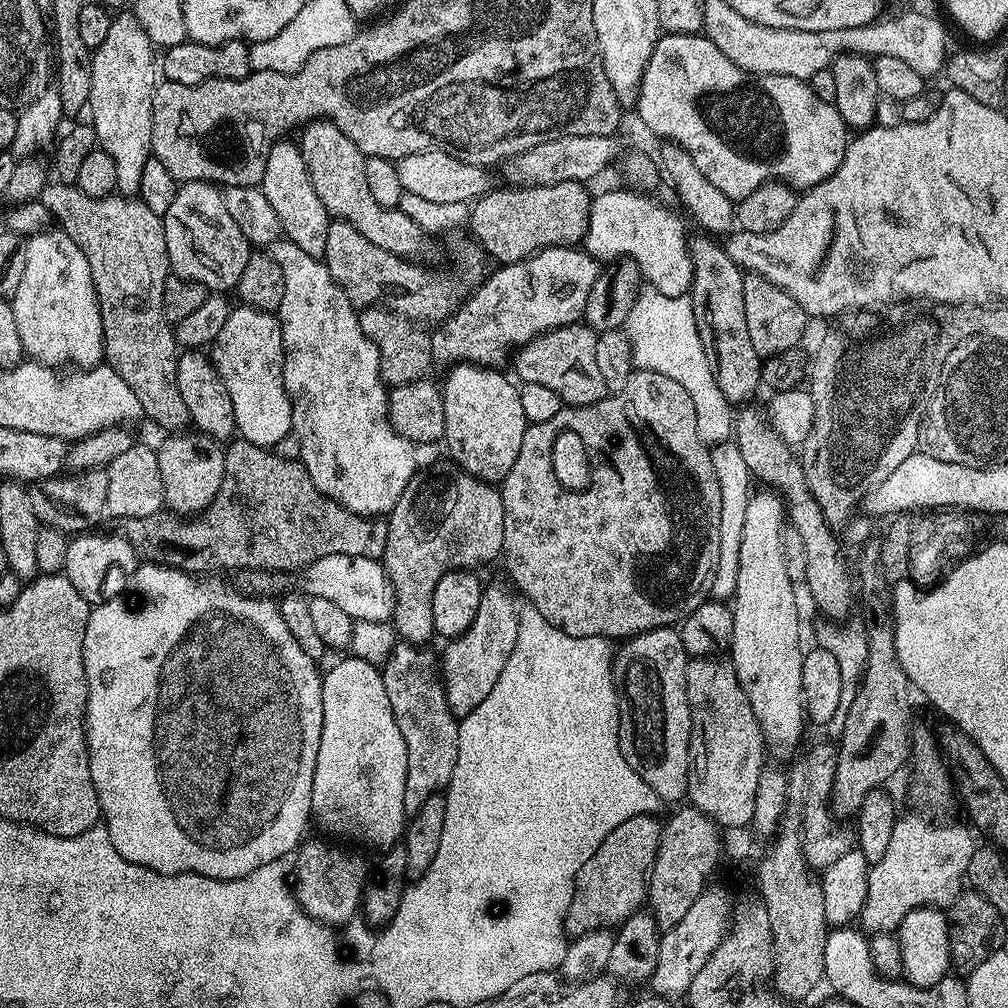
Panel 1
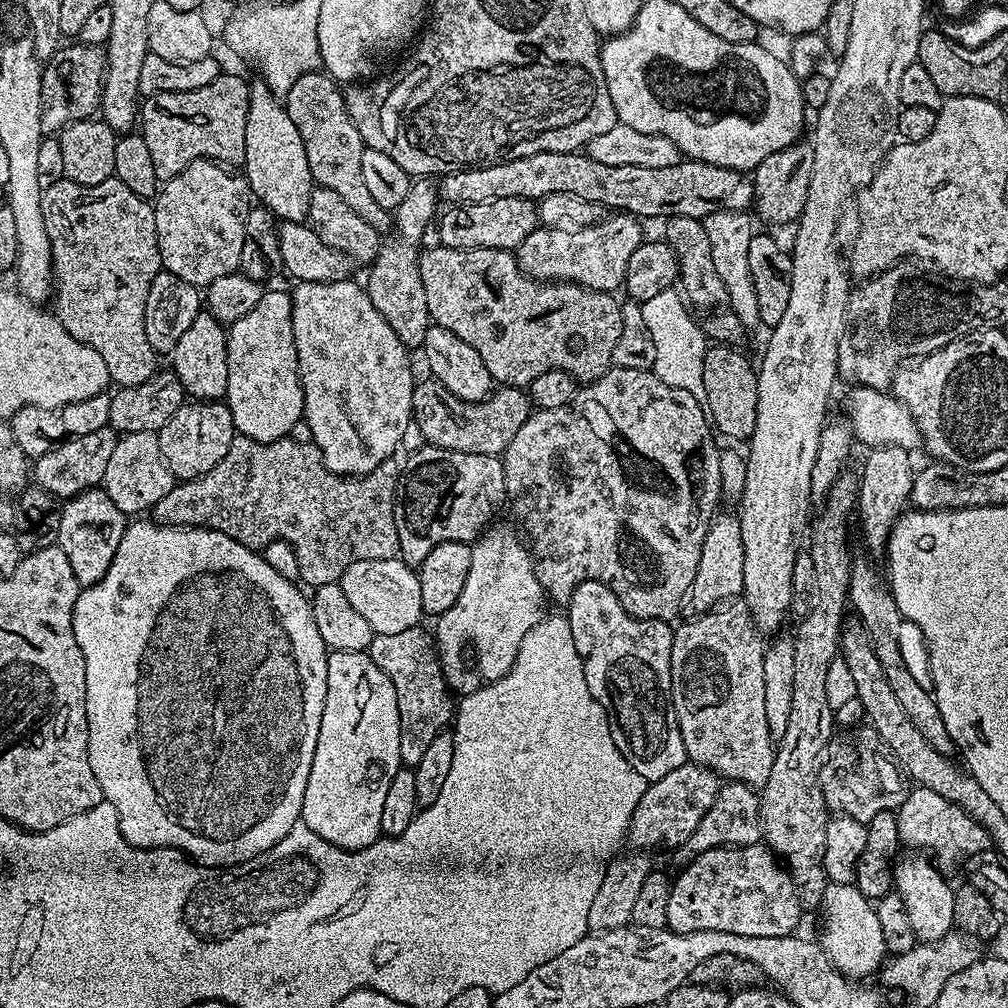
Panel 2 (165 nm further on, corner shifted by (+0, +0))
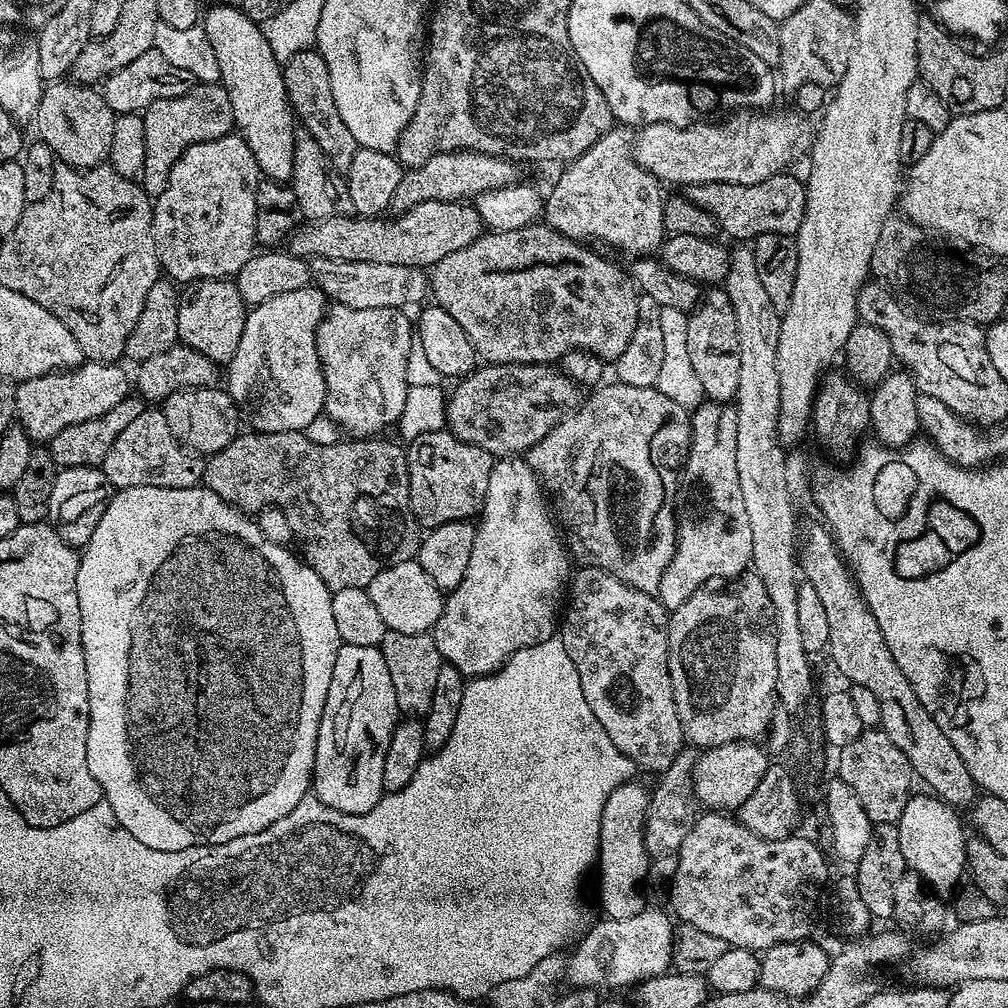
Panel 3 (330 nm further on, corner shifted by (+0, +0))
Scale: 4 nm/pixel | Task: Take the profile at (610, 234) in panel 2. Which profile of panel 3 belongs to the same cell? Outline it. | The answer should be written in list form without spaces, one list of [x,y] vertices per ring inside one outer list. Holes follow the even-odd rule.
[[[613,126],[609,128],[606,134],[602,134],[602,138],[598,138],[598,142],[594,142],[594,146],[590,146],[590,150],[586,150],[575,160],[567,165],[568,168],[556,180],[556,185],[552,188],[552,193],[547,193],[544,200],[544,211],[542,213],[543,223],[550,228],[555,228],[557,232],[561,232],[566,238],[571,240],[578,240],[581,242],[592,242],[588,240],[597,240],[600,244],[609,244],[612,248],[617,248],[620,252],[625,252],[628,258],[639,258],[655,253],[657,249],[663,244],[666,239],[666,229],[662,222],[662,210],[664,209],[664,201],[666,199],[665,193],[660,193],[662,189],[661,181],[656,179],[654,174],[647,172],[642,166],[638,166],[638,162],[632,157],[632,141],[634,139],[633,133],[624,126]]]

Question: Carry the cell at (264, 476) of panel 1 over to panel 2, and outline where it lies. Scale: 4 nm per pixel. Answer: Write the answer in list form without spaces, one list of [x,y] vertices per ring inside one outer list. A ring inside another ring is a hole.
[[[237,434],[230,442],[230,450],[226,454],[226,458],[222,458],[218,462],[218,466],[214,466],[214,470],[206,470],[206,474],[202,474],[193,480],[182,480],[173,483],[170,494],[166,494],[166,498],[160,499],[150,509],[150,516],[155,523],[165,528],[209,528],[210,530],[218,530],[222,534],[226,534],[230,538],[242,542],[242,546],[257,550],[264,549],[267,544],[275,540],[285,540],[287,544],[291,544],[296,549],[296,557],[298,558],[298,566],[300,567],[300,580],[303,583],[312,584],[311,587],[313,589],[318,589],[323,584],[337,583],[345,570],[350,566],[354,566],[354,562],[362,562],[363,560],[391,560],[399,553],[398,526],[394,522],[394,510],[396,509],[396,497],[400,487],[402,468],[399,463],[396,463],[395,459],[383,460],[378,467],[362,477],[339,476],[328,469],[326,462],[322,458],[322,454],[318,450],[318,446],[314,443],[310,446],[298,446],[298,442],[287,438],[275,440],[274,442],[258,442],[257,440],[251,440],[249,436]]]

